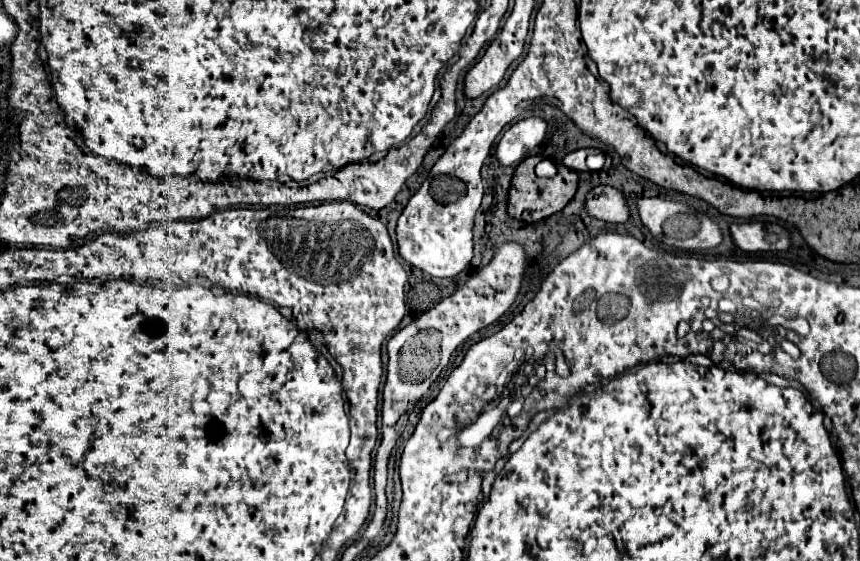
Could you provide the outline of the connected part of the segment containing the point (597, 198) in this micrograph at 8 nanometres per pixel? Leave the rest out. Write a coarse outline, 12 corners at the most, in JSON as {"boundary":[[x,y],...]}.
{"boundary":[[609,185],[587,193],[585,211],[607,223],[625,223],[623,193]]}

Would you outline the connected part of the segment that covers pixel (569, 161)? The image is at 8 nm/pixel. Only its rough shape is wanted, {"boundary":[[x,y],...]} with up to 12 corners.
{"boundary":[[577,149],[563,157],[563,165],[573,171],[587,171],[589,149]]}

